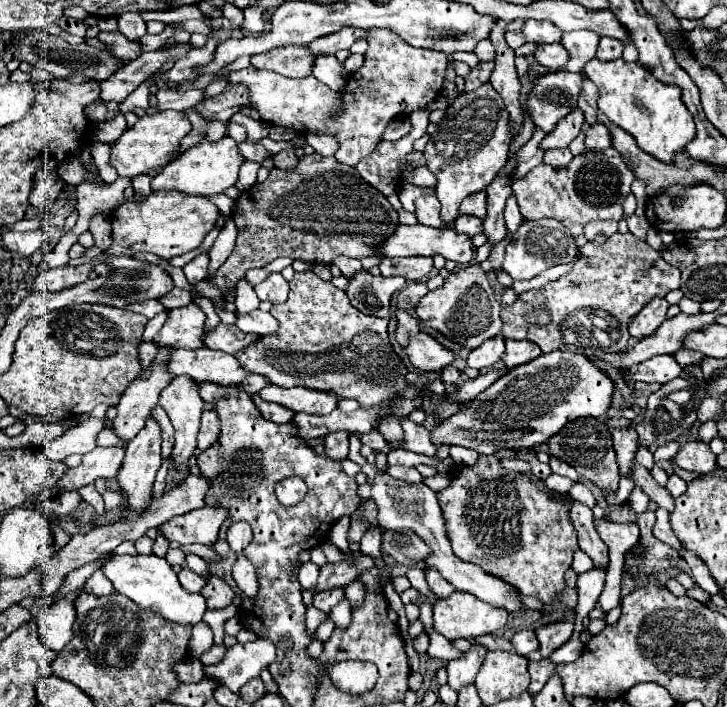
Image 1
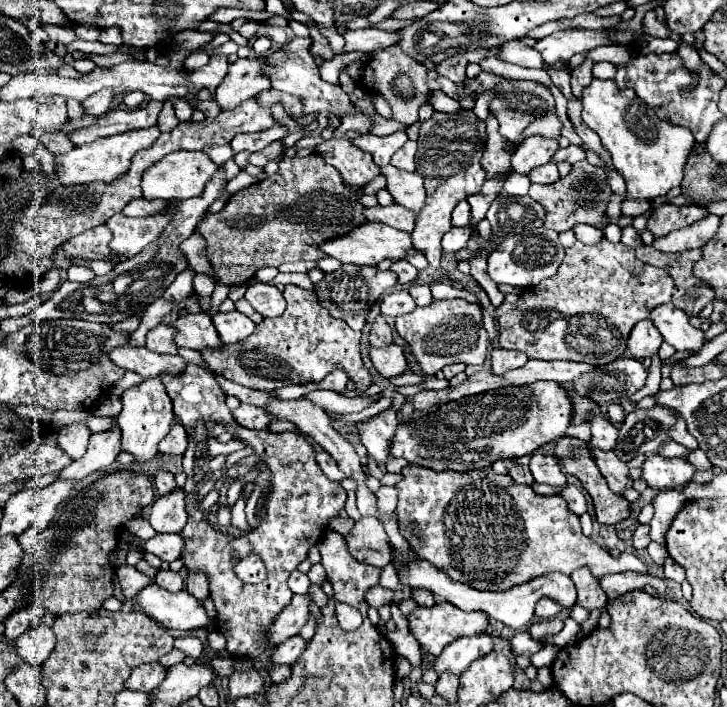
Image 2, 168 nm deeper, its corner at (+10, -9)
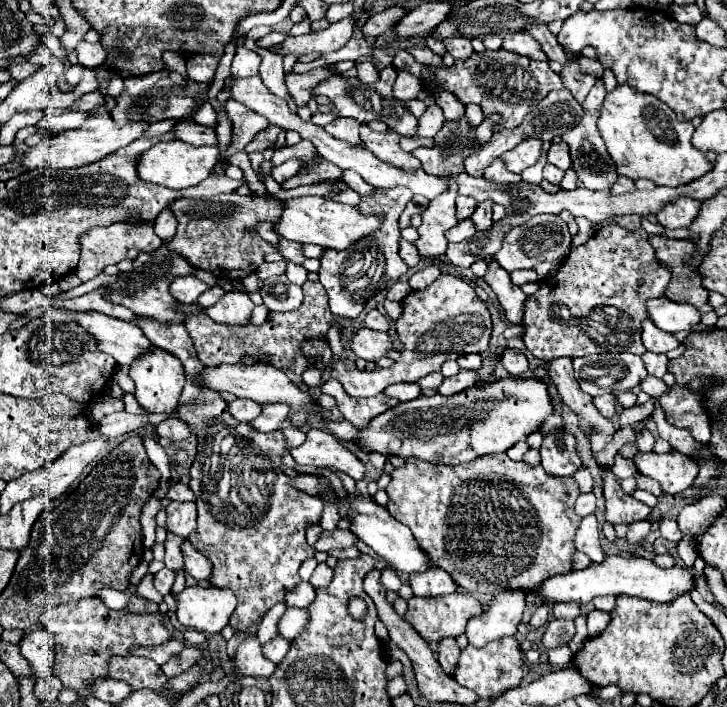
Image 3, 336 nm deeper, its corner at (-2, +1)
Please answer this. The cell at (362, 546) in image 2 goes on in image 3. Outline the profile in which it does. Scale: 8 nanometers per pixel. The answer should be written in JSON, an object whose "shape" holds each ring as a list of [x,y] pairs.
{"shape":[[[330,530],[330,532],[322,532],[318,542],[314,544],[316,550],[334,550],[334,548],[350,548],[354,546],[356,536],[350,530]]]}

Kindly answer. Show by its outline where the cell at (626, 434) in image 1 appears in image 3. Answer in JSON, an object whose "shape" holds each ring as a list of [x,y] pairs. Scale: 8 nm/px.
{"shape":[[[604,394],[594,398],[594,406],[604,418],[616,418],[616,394]]]}

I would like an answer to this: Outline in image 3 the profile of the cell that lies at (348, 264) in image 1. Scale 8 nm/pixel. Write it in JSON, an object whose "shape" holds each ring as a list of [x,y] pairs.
{"shape":[[[280,260],[278,262],[264,262],[256,270],[256,275],[261,280],[265,280],[270,276],[280,276],[285,274],[286,261]]]}

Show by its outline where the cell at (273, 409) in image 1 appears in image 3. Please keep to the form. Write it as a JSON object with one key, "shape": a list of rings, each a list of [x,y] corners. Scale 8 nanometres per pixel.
{"shape":[[[236,398],[236,400],[232,400],[228,404],[228,412],[236,420],[240,420],[240,422],[250,422],[250,420],[254,420],[262,412],[262,408],[256,402],[252,402],[252,400],[240,400],[240,398]]]}

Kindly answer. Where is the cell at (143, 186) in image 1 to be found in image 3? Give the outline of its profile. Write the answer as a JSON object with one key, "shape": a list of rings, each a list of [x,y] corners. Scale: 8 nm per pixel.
{"shape":[[[162,210],[160,214],[158,214],[158,218],[154,220],[154,232],[162,238],[162,242],[168,242],[168,240],[172,240],[174,238],[174,234],[176,234],[176,218],[172,216],[172,212],[170,210]]]}

